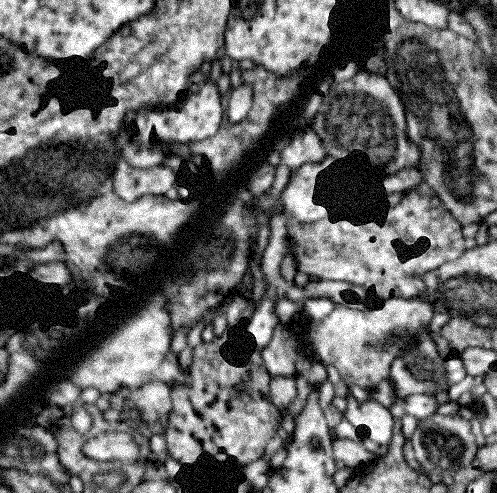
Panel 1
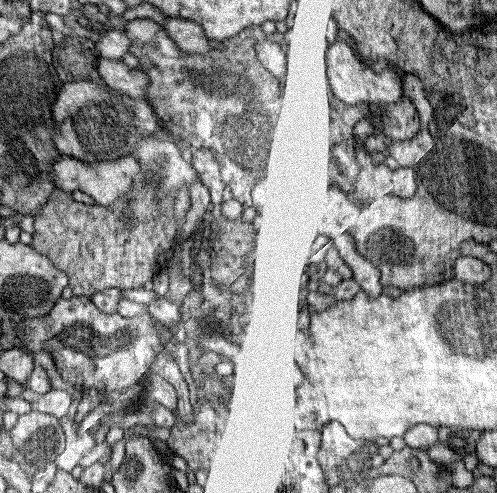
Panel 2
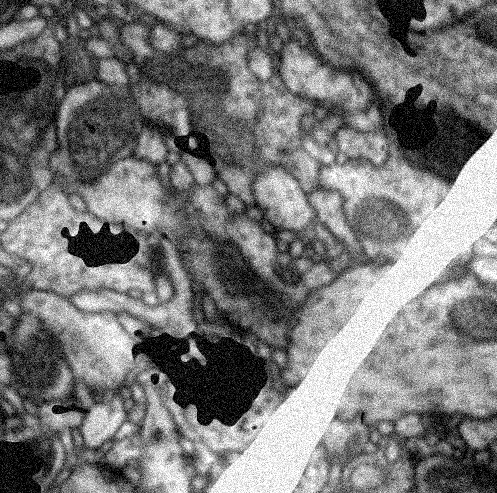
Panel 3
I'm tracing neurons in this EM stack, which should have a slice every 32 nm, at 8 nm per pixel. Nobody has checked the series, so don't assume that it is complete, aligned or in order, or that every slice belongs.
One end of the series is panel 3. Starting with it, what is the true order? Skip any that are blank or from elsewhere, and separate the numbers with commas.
3, 1, 2

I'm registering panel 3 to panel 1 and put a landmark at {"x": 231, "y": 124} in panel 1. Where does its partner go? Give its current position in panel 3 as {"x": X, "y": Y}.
{"x": 271, "y": 83}

